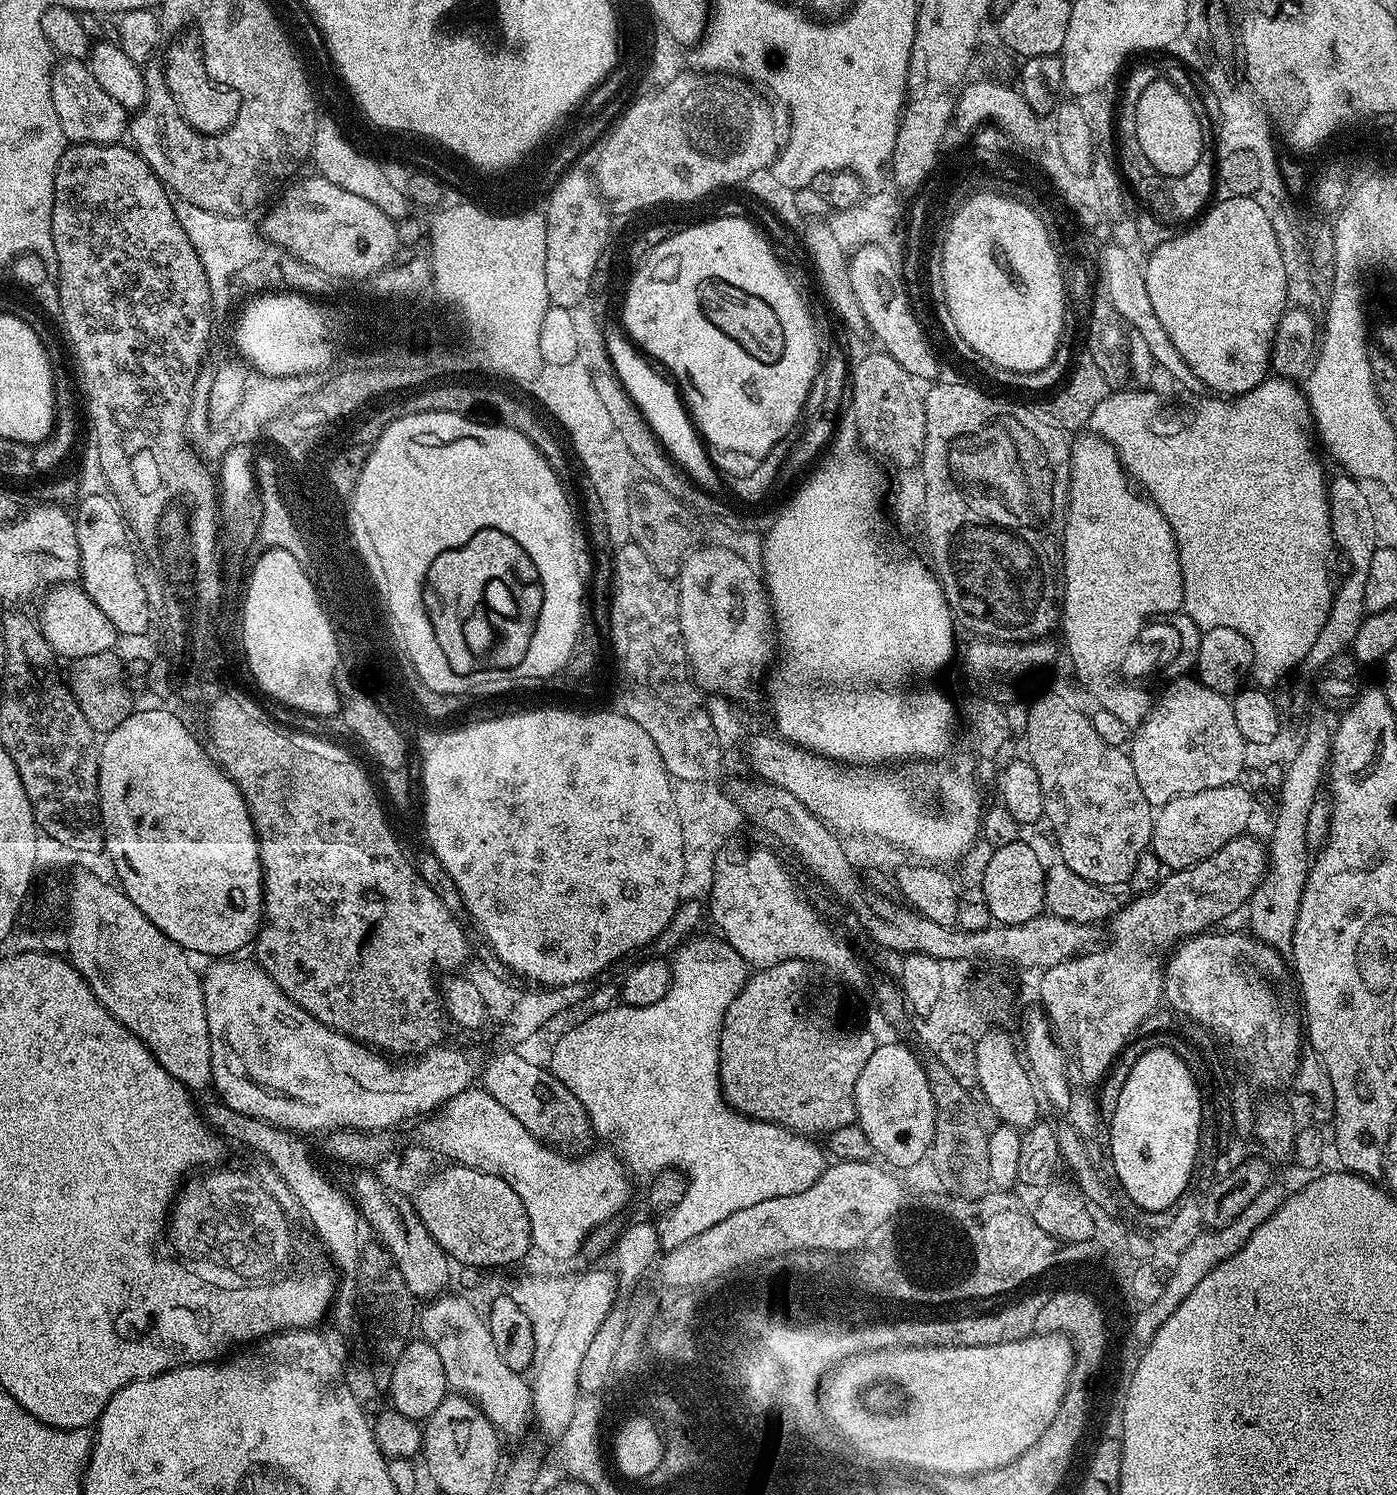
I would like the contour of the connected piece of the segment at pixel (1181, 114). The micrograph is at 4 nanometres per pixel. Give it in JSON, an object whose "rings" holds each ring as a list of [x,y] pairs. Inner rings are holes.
{"rings":[[[1163,78],[1147,81],[1144,89],[1135,97],[1134,119],[1140,156],[1148,159],[1155,175],[1179,176],[1187,171],[1197,171],[1206,140],[1196,106],[1186,98],[1186,94],[1182,94],[1182,90]]]}

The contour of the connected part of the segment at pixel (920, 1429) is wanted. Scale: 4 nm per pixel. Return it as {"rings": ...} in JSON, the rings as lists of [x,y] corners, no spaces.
{"rings":[[[1058,1332],[1028,1336],[1024,1340],[1008,1341],[998,1346],[923,1344],[920,1348],[909,1346],[873,1347],[871,1351],[857,1351],[855,1354],[845,1355],[825,1375],[819,1389],[820,1411],[825,1412],[827,1416],[832,1416],[832,1420],[836,1420],[836,1424],[840,1424],[840,1428],[844,1428],[844,1432],[848,1432],[848,1440],[852,1440],[852,1444],[860,1444],[860,1448],[864,1448],[864,1452],[868,1452],[872,1456],[884,1456],[884,1460],[900,1460],[904,1464],[924,1464],[924,1468],[940,1468],[940,1472],[958,1472],[961,1476],[977,1476],[980,1472],[1001,1468],[1014,1462],[1026,1450],[1030,1450],[1030,1446],[1034,1446],[1034,1442],[1038,1442],[1038,1438],[1042,1438],[1042,1430],[1046,1430],[1046,1426],[1050,1426],[1050,1422],[1054,1422],[1054,1414],[1058,1414],[1058,1406],[1064,1401],[1064,1395],[1068,1389],[1068,1377],[1072,1374],[1074,1363],[1072,1341]]]}

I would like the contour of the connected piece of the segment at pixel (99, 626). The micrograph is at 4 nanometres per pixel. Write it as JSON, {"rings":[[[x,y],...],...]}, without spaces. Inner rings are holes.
{"rings":[[[79,583],[57,584],[47,590],[44,605],[38,615],[40,631],[57,657],[68,656],[69,661],[86,658],[90,654],[113,651],[118,633],[114,623],[95,605]]]}

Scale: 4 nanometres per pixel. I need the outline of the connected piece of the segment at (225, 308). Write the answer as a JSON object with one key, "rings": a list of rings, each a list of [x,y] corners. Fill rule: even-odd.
{"rings":[[[177,197],[173,204],[176,217],[186,229],[187,236],[206,271],[207,282],[210,283],[211,308],[217,321],[224,319],[244,294],[248,296],[274,286],[274,276],[278,274],[272,268],[268,270],[268,266],[264,266],[260,258],[260,248],[256,244],[259,233],[249,223],[249,219],[206,211],[180,197]]]}

